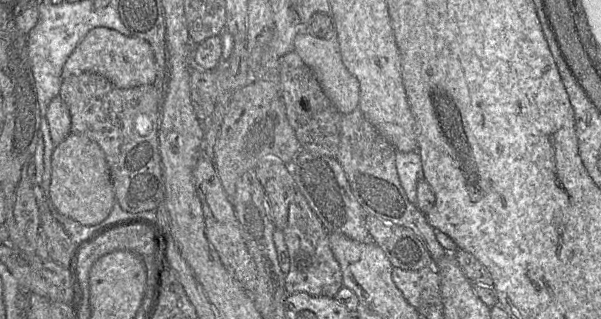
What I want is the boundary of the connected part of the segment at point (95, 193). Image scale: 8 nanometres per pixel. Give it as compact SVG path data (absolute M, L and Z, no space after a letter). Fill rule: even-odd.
M70 133L55 147L52 154L52 174L49 196L57 211L84 226L103 222L116 201L105 154L88 137Z

